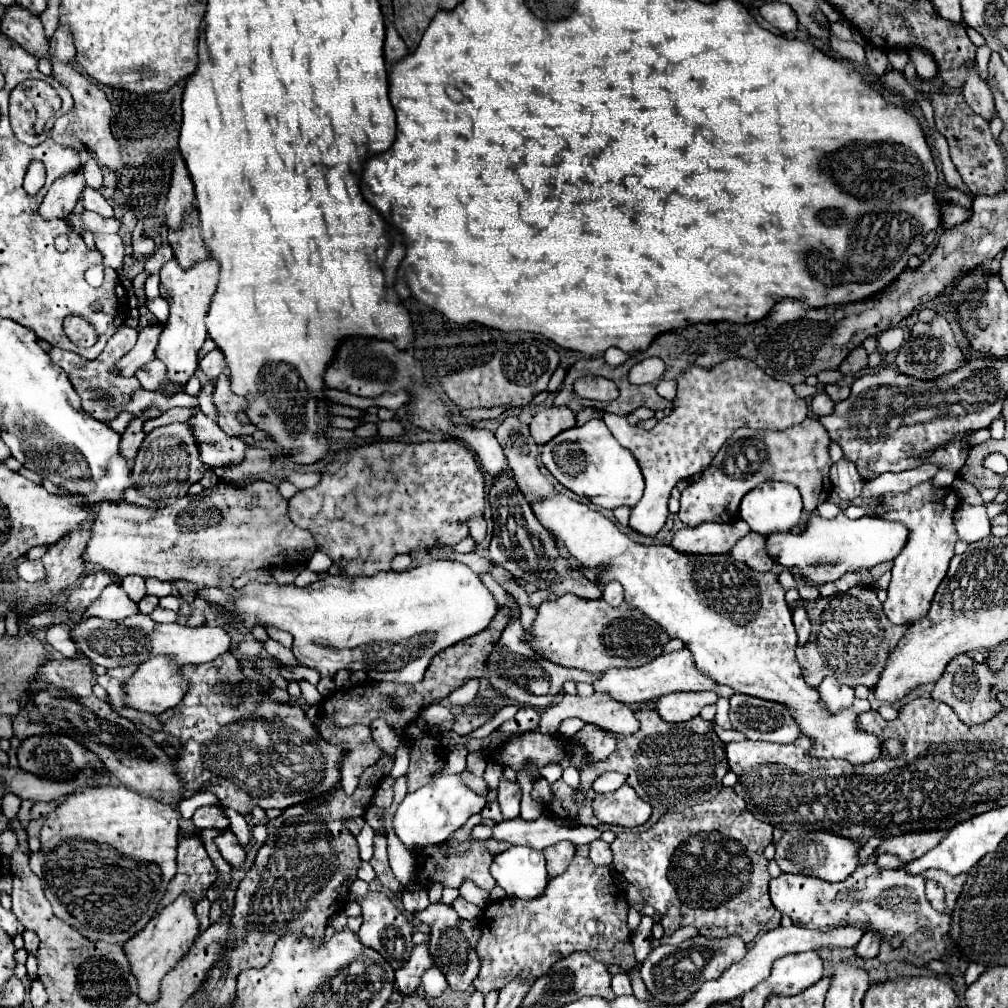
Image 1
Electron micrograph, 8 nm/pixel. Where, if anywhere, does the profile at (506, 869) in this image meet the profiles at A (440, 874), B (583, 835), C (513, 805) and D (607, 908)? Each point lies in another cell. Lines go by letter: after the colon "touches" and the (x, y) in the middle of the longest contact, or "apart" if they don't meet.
A: touches (491, 873)
B: touches (528, 846)
C: apart
D: touches (532, 897)

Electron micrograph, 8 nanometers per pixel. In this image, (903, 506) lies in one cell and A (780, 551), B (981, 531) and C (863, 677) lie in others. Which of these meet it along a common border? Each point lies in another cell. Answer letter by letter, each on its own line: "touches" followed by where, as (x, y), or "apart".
A: touches (907, 529)
B: touches (953, 520)
C: touches (889, 619)

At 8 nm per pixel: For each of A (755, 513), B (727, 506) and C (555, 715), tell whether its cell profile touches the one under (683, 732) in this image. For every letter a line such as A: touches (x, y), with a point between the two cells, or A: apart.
A: apart
B: apart
C: touches (638, 725)

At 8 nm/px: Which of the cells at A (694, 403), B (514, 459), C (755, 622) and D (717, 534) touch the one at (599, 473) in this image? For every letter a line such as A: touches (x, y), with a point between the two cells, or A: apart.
A: touches (631, 455)
B: touches (538, 456)
C: touches (592, 505)
D: apart

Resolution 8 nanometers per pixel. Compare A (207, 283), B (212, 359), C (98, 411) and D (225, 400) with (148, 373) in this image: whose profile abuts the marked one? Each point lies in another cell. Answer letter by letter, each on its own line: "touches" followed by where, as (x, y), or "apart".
A: touches (165, 368)
B: apart
C: touches (138, 382)
D: apart

